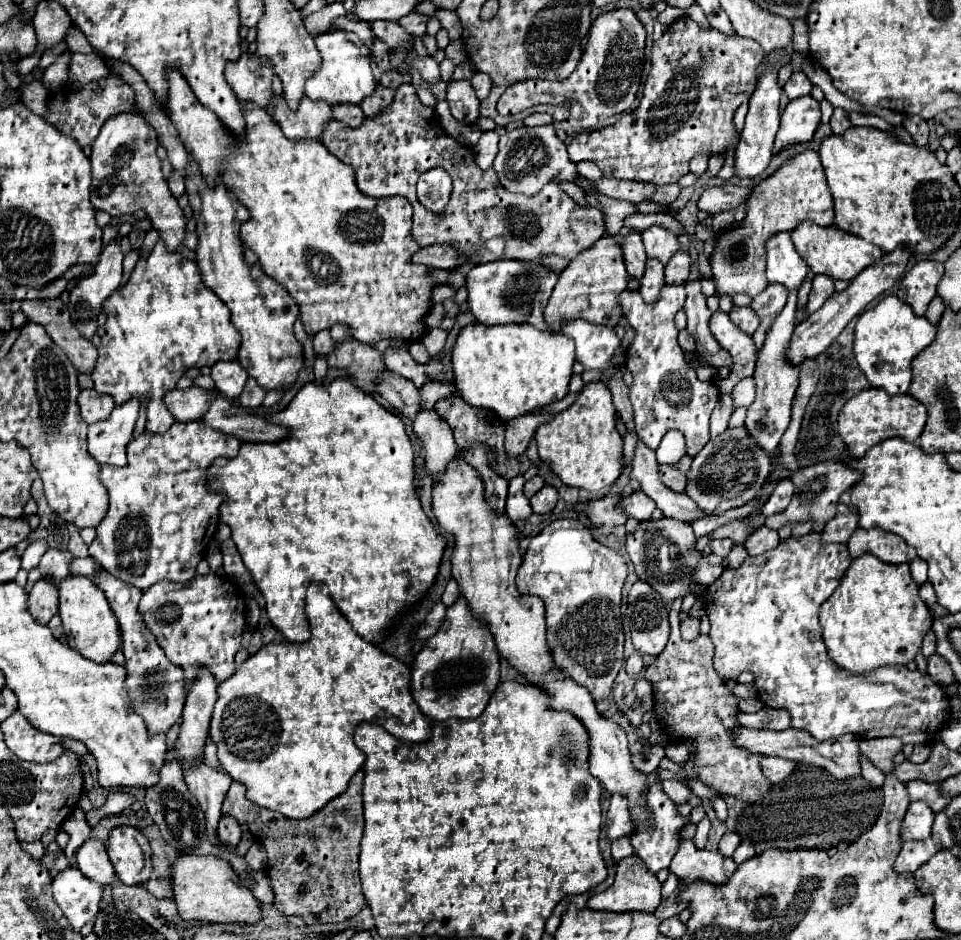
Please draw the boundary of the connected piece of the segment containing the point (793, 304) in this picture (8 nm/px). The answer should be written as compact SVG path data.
M789 293L789 301L783 307L783 311L775 317L773 325L767 331L765 343L757 355L757 367L753 373L755 385L757 385L757 397L755 403L747 409L745 427L751 433L751 437L767 451L773 453L791 421L791 401L797 391L799 383L799 367L787 363L787 347L795 329L795 309L797 309L797 293Z

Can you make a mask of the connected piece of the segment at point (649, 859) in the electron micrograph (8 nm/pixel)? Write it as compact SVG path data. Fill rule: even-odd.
M659 781L651 785L651 791L647 795L647 805L651 805L651 819L655 819L655 827L637 827L633 837L631 837L631 845L635 847L635 853L645 861L645 865L657 873L659 869L669 867L677 847L679 847L679 833L683 827L687 827L691 821L683 819L683 815L679 815L677 805L671 803L671 799L667 795L663 795L663 789L659 789Z

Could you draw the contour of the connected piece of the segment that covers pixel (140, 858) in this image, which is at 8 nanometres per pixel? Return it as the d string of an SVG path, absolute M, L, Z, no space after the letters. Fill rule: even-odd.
M117 827L107 839L109 859L125 885L145 885L151 875L151 867L145 867L145 851L137 835L139 831L133 827Z

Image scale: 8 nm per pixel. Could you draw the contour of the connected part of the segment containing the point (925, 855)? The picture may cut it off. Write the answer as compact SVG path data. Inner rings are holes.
M931 837L927 841L919 841L919 843L903 843L903 849L895 859L895 871L897 873L915 871L919 865L929 861L939 849L941 849L941 845L935 843L935 839L931 839Z

